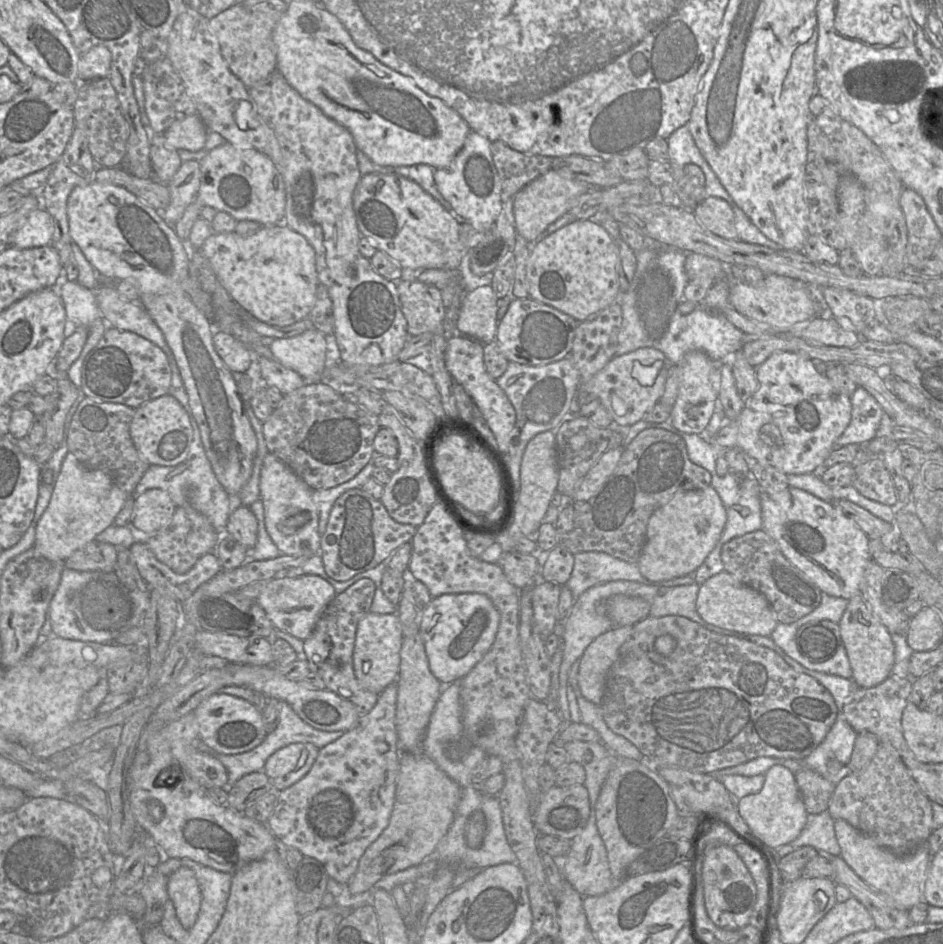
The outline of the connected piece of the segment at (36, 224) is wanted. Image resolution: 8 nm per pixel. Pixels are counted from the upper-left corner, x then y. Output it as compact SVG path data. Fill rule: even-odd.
M38 208L15 233L12 246L19 249L48 246L51 244L53 233L52 217L46 210Z

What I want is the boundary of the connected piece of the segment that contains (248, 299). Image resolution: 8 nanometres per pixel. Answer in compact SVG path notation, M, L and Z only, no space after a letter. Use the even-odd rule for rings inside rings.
M287 225L262 226L249 236L235 232L214 233L204 241L201 251L232 299L252 317L267 325L292 325L305 319L314 306L319 286L315 250L303 235Z

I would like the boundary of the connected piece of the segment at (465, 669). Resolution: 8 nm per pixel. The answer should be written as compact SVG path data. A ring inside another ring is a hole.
M477 593L443 594L420 612L418 627L429 668L442 685L462 679L483 658L494 643L499 622L491 600Z

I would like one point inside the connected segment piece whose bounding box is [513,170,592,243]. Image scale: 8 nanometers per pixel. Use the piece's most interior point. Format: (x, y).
(544, 200)

